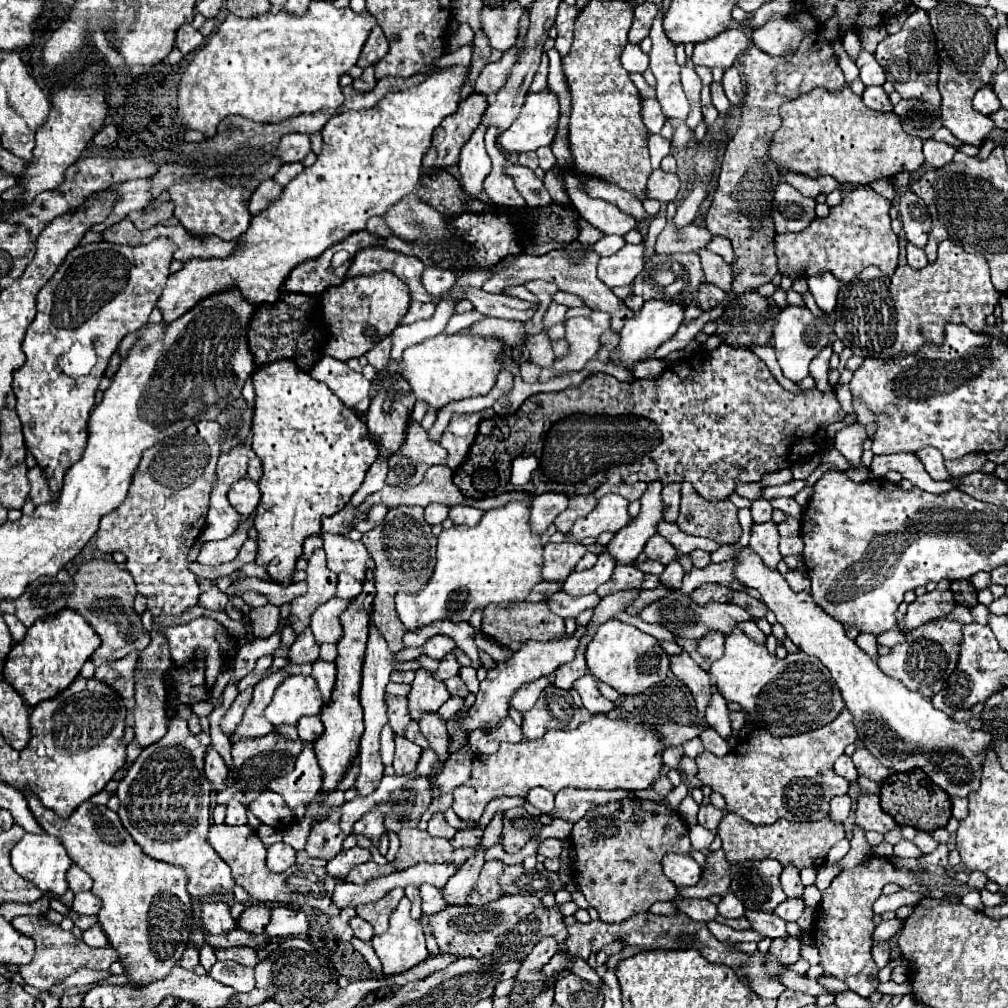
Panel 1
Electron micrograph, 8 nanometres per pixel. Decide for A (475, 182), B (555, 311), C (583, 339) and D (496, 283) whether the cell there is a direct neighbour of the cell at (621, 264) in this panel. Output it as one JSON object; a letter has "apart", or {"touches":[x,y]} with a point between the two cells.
{"A":"apart","B":"apart","C":"apart","D":{"touches":[599,277]}}

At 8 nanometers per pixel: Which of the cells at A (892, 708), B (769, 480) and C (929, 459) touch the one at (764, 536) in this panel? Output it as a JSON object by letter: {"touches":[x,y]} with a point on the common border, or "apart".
{"A":{"touches":[761,559]},"B":"apart","C":"apart"}

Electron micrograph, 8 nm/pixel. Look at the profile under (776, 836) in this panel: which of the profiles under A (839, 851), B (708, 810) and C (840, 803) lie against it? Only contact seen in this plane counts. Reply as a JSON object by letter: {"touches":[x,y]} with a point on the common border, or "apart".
{"A":{"touches":[831,847]},"B":{"touches":[719,820]},"C":{"touches":[833,820]}}

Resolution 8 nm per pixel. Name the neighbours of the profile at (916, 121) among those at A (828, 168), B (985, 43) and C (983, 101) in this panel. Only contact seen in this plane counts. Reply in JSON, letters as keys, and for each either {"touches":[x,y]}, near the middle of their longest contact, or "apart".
{"A":{"touches":[903,128]},"B":{"touches":[940,117]},"C":"apart"}

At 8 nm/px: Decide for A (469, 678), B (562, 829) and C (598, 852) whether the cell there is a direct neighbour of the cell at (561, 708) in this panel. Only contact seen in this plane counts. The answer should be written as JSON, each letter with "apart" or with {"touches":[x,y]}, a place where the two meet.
{"A":"apart","B":"apart","C":"apart"}

